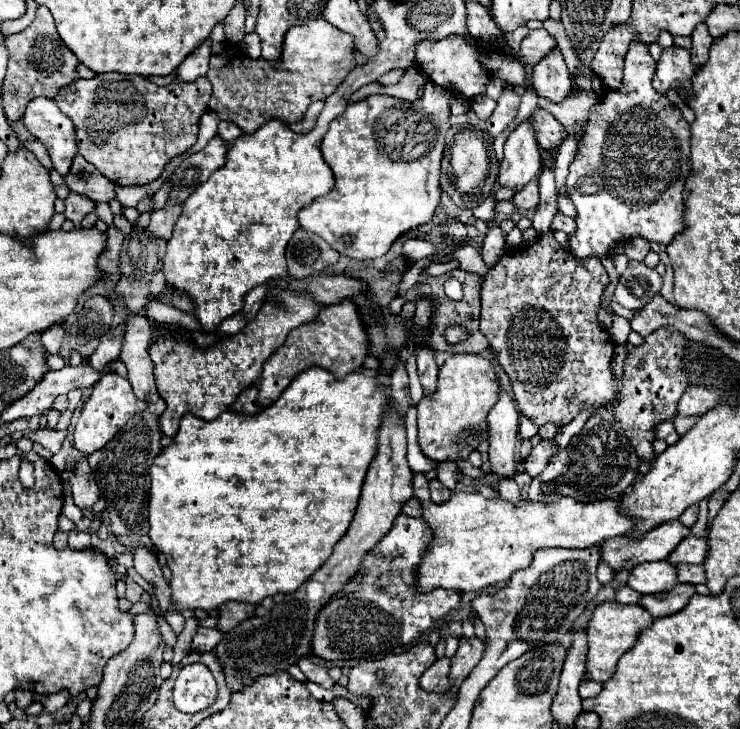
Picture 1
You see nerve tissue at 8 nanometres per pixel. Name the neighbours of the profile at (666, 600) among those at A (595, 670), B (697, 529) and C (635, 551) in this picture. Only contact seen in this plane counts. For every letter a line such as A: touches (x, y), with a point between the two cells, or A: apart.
A: touches (647, 610)
B: apart
C: apart

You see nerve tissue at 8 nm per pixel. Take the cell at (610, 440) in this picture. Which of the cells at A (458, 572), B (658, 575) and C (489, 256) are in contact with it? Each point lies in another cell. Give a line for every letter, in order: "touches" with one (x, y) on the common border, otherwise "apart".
A: touches (571, 498)
B: apart
C: apart

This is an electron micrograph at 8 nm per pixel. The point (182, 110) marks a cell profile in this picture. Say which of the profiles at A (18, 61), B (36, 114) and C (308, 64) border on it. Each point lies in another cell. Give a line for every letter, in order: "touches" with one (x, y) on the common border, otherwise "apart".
A: touches (65, 87)
B: touches (71, 120)
C: touches (211, 90)

